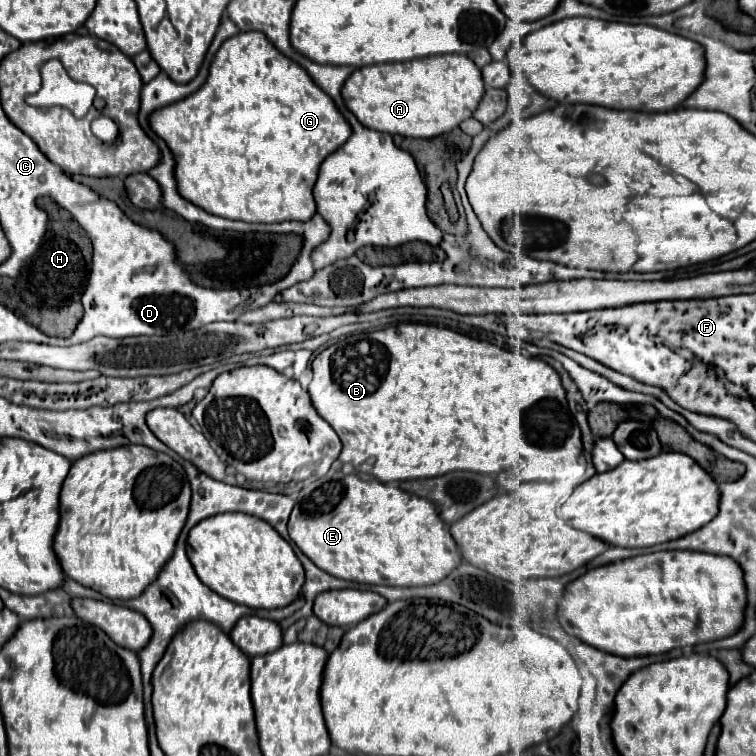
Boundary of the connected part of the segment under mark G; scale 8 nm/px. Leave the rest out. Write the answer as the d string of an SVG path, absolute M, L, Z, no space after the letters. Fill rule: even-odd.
M239 32L225 40L215 54L203 88L187 96L187 100L171 104L171 108L161 108L149 118L149 124L175 154L179 194L215 216L243 222L309 220L317 212L313 186L319 166L351 136L351 126L331 96L299 64L279 54L263 32Z

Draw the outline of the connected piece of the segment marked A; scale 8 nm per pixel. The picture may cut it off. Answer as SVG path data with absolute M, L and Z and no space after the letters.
M439 54L409 62L363 66L343 84L347 108L367 128L409 138L435 138L471 118L485 94L481 70L465 54Z

